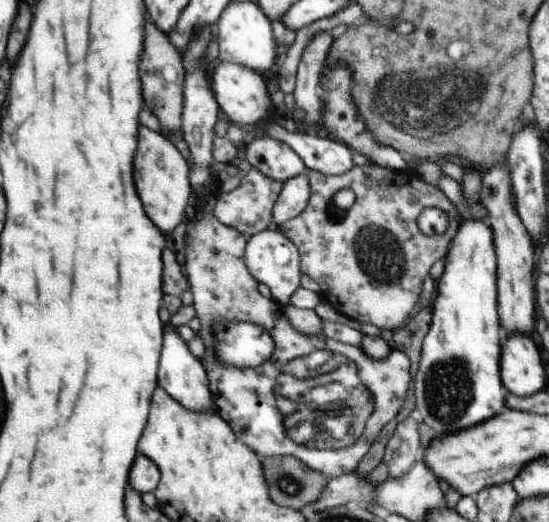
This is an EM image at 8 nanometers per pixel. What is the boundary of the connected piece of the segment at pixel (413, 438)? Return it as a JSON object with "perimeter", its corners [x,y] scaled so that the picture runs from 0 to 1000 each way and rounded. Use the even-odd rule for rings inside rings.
{"perimeter":[[[752,793],[736,803],[718,826],[705,847],[698,885],[710,904],[709,916],[732,916],[770,875],[770,860],[765,854],[765,831],[760,795]]]}

